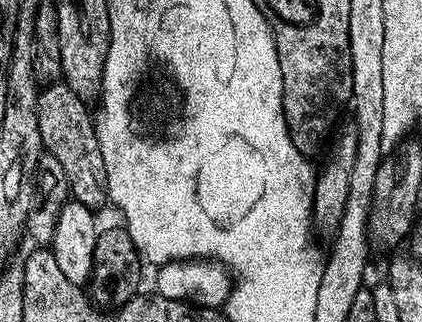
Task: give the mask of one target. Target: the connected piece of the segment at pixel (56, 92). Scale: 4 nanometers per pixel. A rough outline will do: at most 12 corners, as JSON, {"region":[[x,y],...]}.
{"region":[[58,81],[37,97],[41,146],[76,202],[107,199],[86,100]]}

